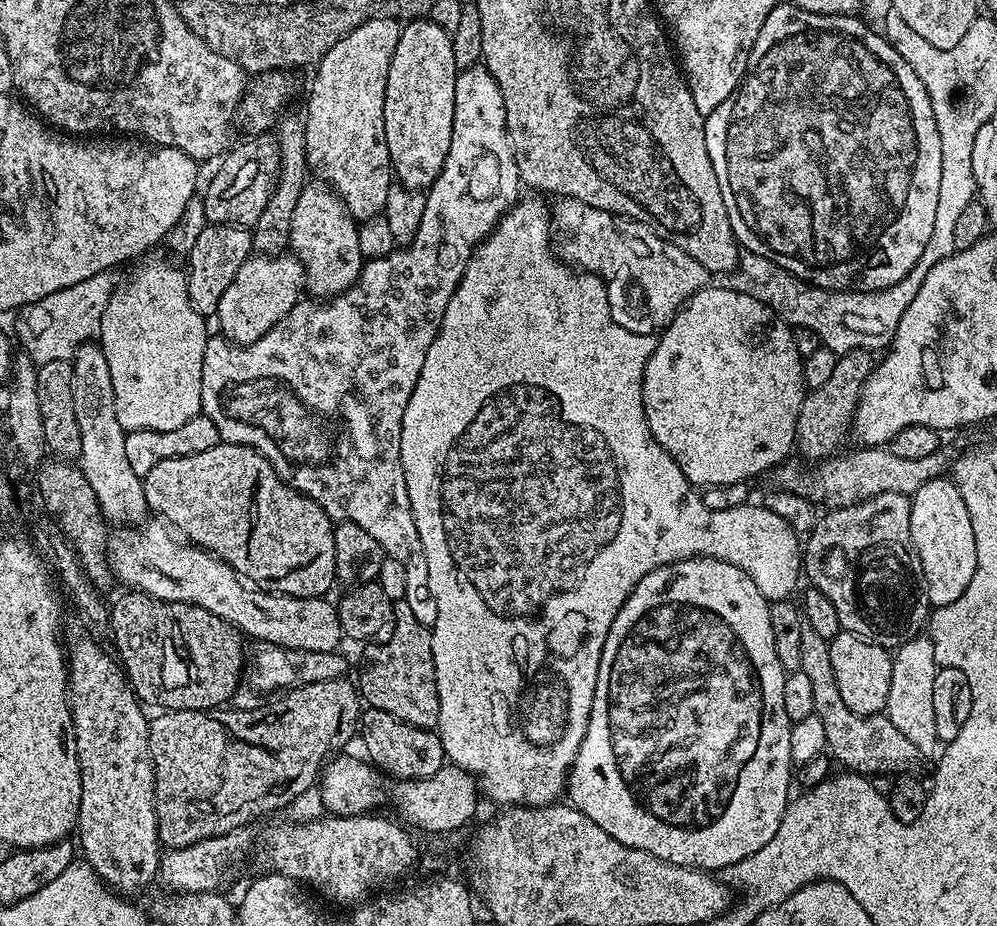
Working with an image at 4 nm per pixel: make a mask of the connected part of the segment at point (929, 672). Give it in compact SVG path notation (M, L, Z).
M921 634L895 649L890 670L890 694L886 698L886 715L899 733L914 744L922 754L928 754L938 744L934 730L934 678L938 665L934 658L932 640Z

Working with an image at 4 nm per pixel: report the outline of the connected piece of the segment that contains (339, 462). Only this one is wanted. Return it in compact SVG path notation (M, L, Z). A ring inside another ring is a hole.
M477 66L463 69L457 75L454 86L454 134L450 134L450 154L446 154L442 174L438 174L438 178L433 182L432 187L427 189L426 214L422 214L418 234L412 239L411 245L397 247L382 258L367 261L364 267L360 269L360 277L357 278L355 284L351 284L345 292L331 297L327 302L313 302L308 298L301 299L299 304L292 307L290 314L286 314L286 318L282 318L282 322L278 322L269 332L262 334L262 338L258 338L258 342L242 345L233 344L219 334L212 334L209 335L206 350L202 354L202 402L200 406L203 415L208 416L210 422L214 422L214 426L218 426L221 441L225 444L241 444L254 448L254 438L256 438L256 442L258 442L256 451L261 452L268 459L270 466L276 471L280 480L304 496L310 497L313 502L320 505L320 509L333 522L349 520L358 526L362 526L362 530L366 530L366 534L370 534L370 538L374 538L374 542L378 542L378 546L382 546L387 559L402 562L402 570L406 570L406 594L404 595L406 611L414 614L414 618L418 618L418 622L422 622L422 626L426 629L431 629L433 622L438 618L438 606L433 602L430 594L430 570L426 566L424 547L418 538L418 530L410 506L410 494L406 490L404 471L401 465L398 465L398 470L360 470L360 458L358 458L360 452L356 450L356 444L350 438L354 438L354 436L397 436L399 440L402 438L402 414L406 410L406 402L410 402L410 394L414 394L414 386L418 386L418 378L422 374L422 362L426 362L426 350L430 350L430 342L434 342L434 338L442 326L442 314L454 294L454 290L460 284L460 279L470 262L472 253L496 229L496 223L507 214L509 208L517 203L518 197L521 195L521 193L519 194L520 191L522 191L522 185L518 166L514 162L512 147L508 141L506 106L502 102L502 92L498 90L498 84L494 82L494 78L487 68ZM270 436L302 436L294 446L294 458L280 458L280 454L276 450L276 442L270 440Z

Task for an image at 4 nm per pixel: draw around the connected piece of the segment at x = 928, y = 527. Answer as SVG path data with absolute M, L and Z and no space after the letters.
M951 479L931 480L910 497L910 534L916 547L916 558L928 603L933 609L962 598L962 590L970 586L978 566L978 550L974 542L974 526L970 526L970 510L962 502Z

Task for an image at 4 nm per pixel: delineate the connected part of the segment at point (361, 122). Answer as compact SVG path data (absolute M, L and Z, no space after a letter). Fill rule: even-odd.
M370 18L350 34L346 34L315 65L316 77L308 92L308 116L303 117L306 134L308 171L317 181L323 182L340 197L353 220L363 222L381 215L386 206L386 194L394 183L390 150L386 146L384 129L384 103L386 78L390 62L398 46L402 24L390 18Z

